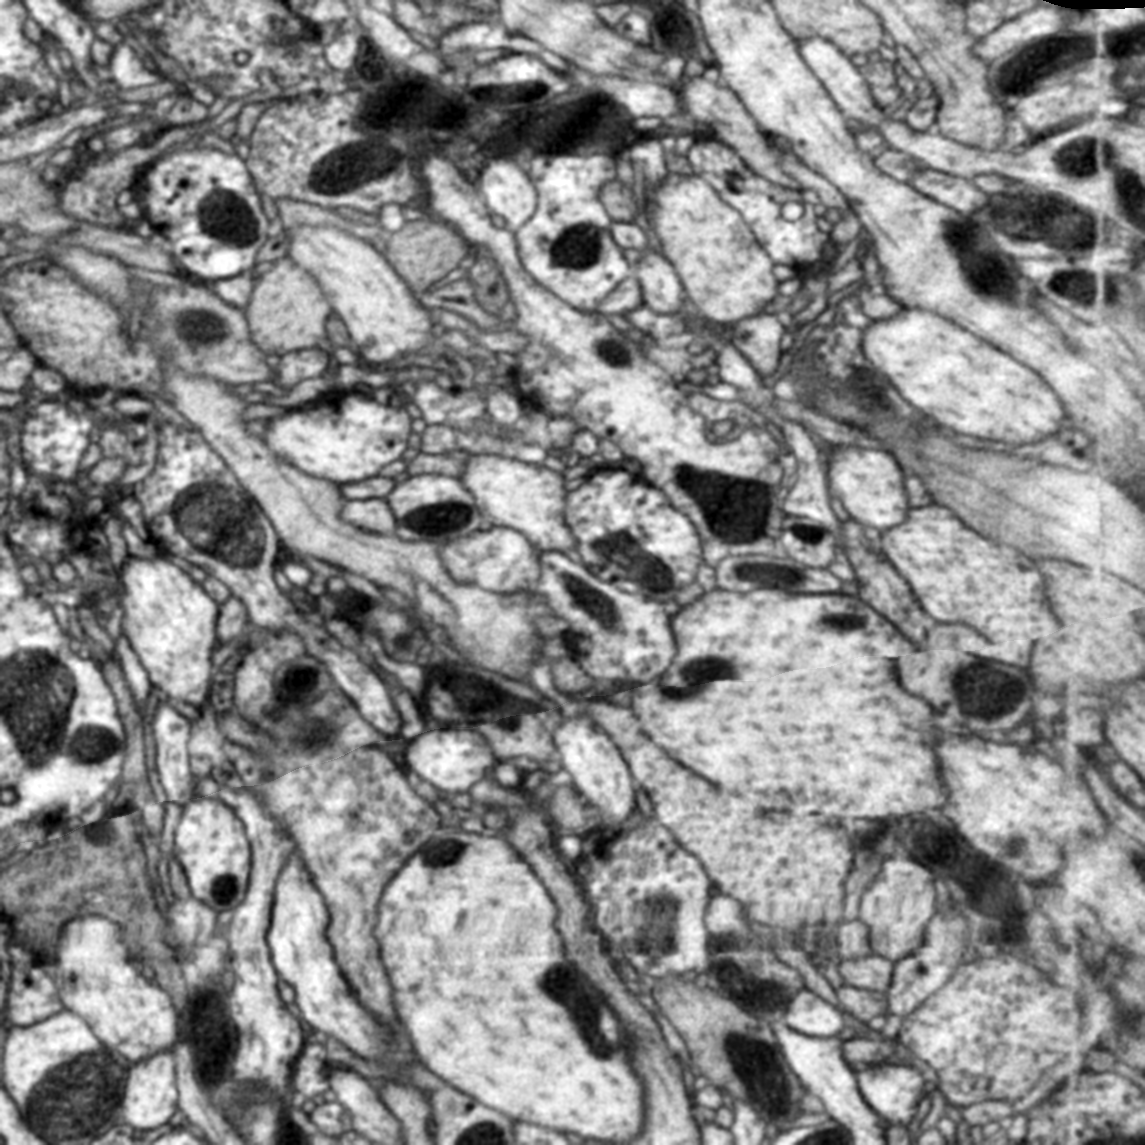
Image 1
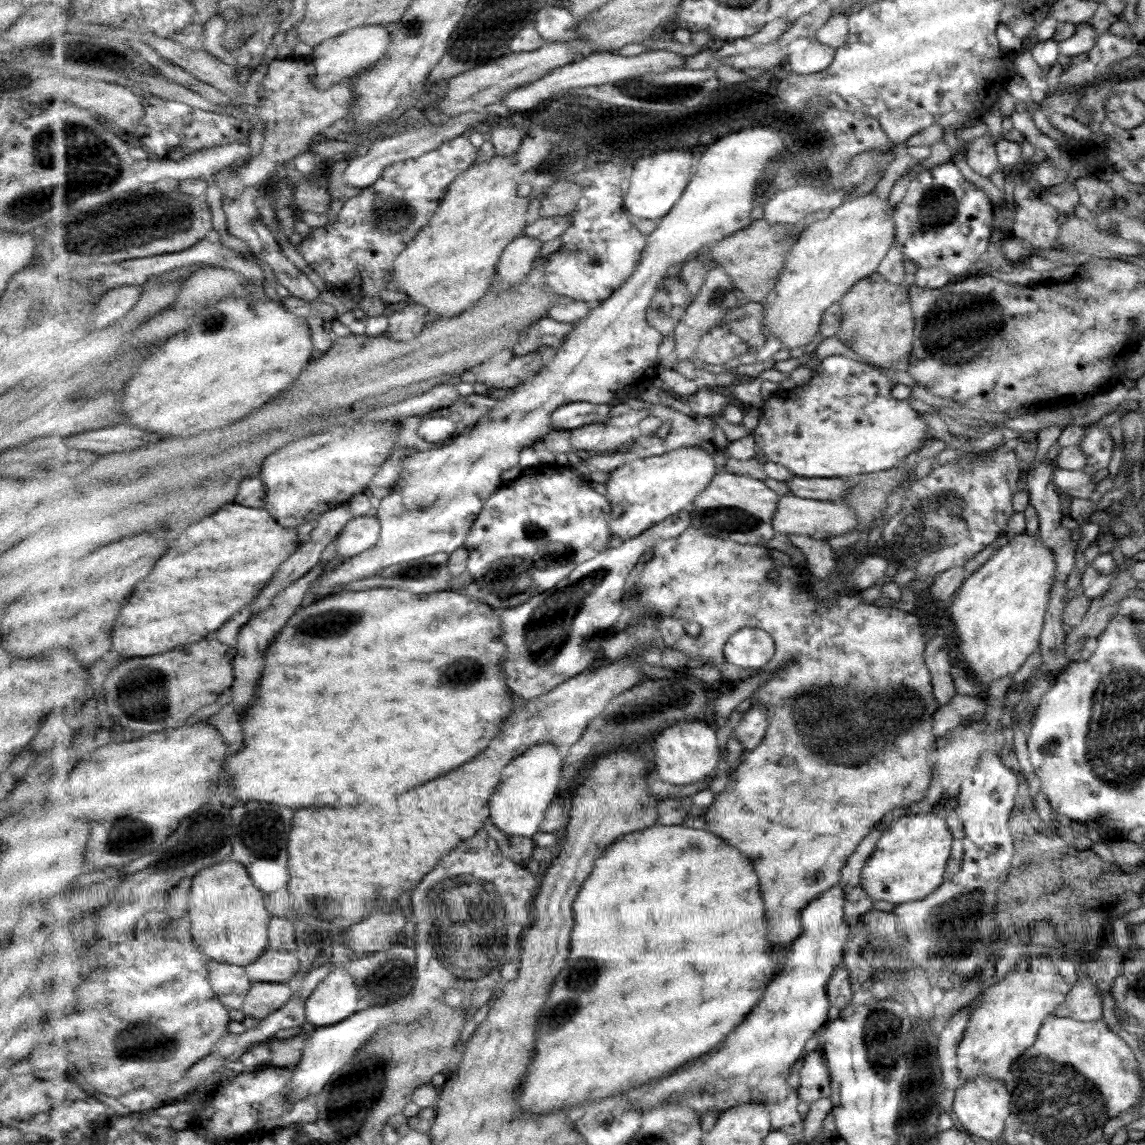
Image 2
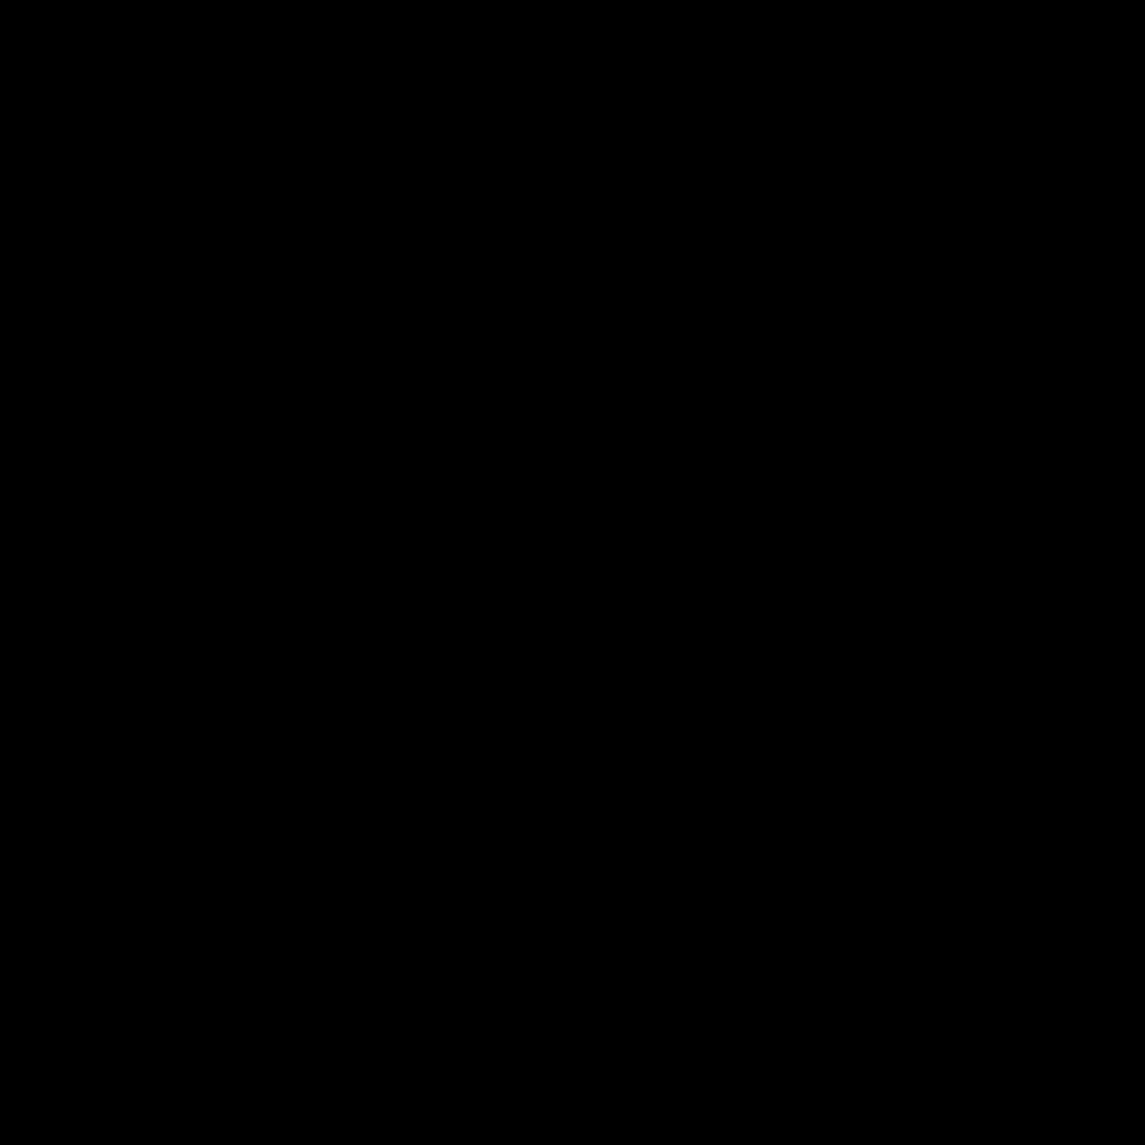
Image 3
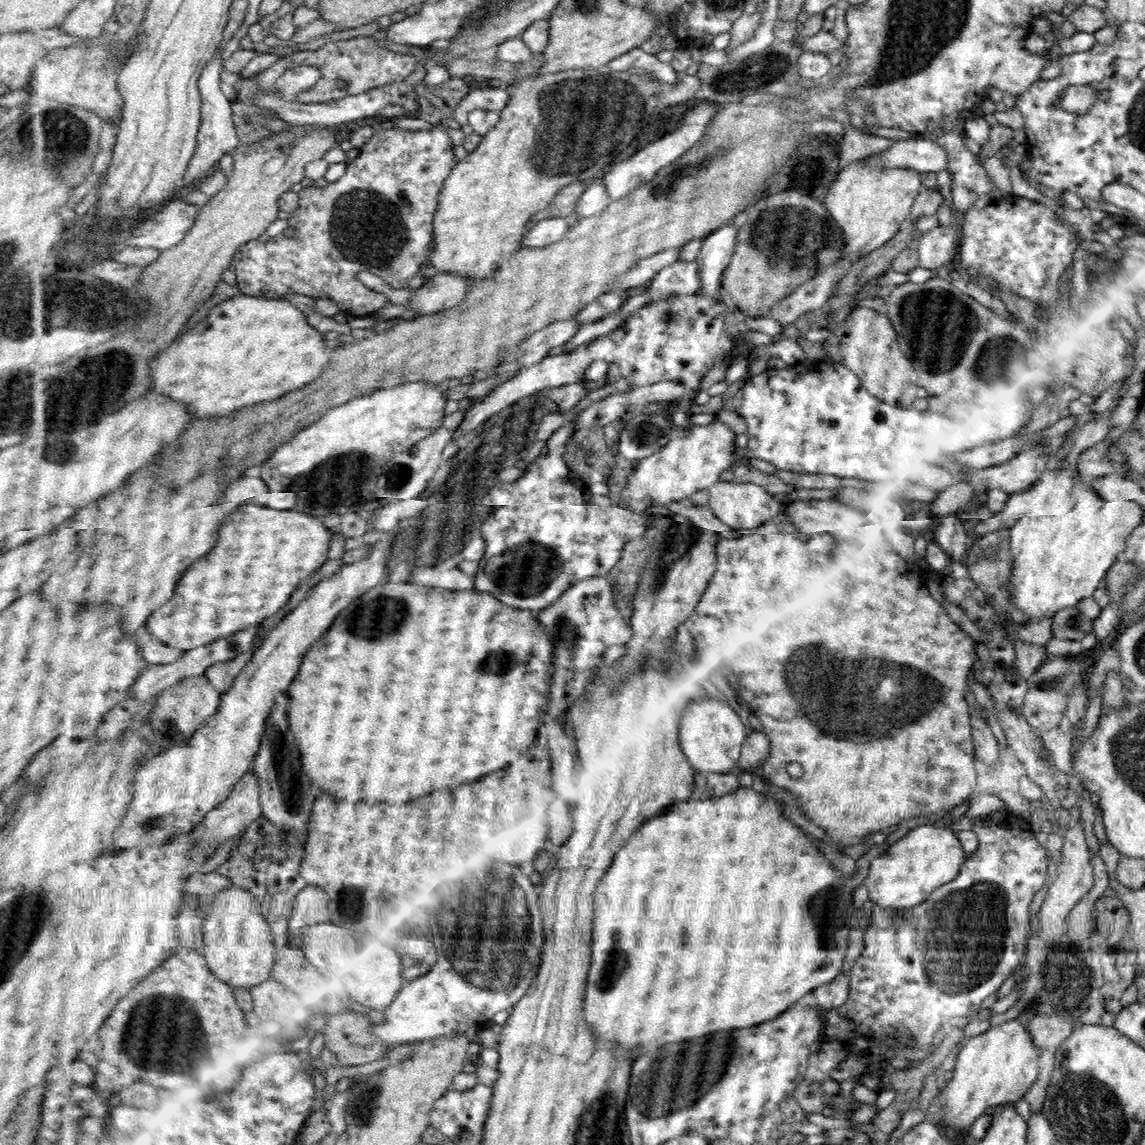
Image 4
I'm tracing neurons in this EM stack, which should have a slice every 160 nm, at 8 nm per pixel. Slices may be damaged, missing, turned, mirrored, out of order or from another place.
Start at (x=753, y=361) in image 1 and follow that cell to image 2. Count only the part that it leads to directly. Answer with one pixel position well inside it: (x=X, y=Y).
(x=406, y=325)

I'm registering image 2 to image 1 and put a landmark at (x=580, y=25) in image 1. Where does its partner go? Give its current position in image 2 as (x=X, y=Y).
(x=578, y=28)

